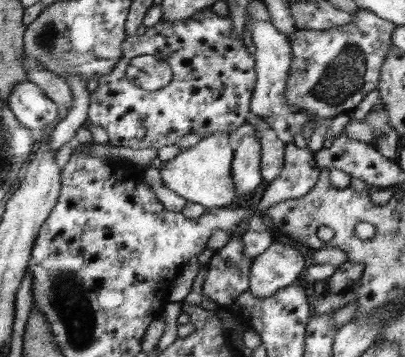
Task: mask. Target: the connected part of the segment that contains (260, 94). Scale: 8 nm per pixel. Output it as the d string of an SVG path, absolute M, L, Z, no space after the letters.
M254 19L251 24L251 35L257 47L257 62L255 64L256 84L251 96L250 113L265 120L280 141L286 145L294 143L293 138L301 132L301 128L307 129L306 125L311 121L311 115L297 111L297 108L288 104L286 98L287 80L293 59L290 43L286 35L270 21Z

